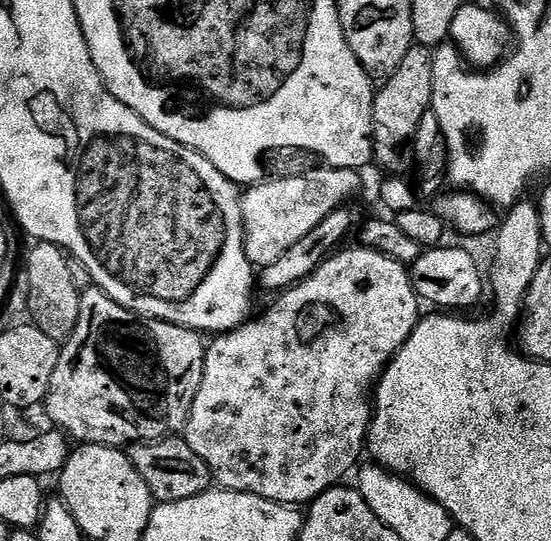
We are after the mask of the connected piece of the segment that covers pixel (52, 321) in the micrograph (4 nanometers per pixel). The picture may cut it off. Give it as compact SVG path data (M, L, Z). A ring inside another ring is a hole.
M36 242L33 247L28 254L28 282L26 281L31 325L46 332L50 340L63 344L74 332L80 311L80 293L78 288L74 288L74 279L70 276L69 255L49 242Z

